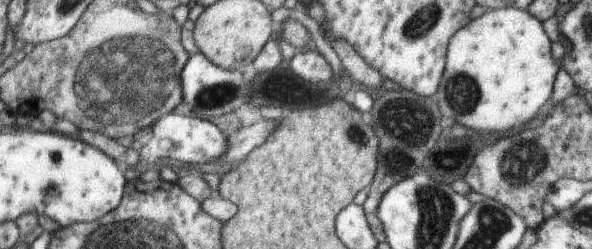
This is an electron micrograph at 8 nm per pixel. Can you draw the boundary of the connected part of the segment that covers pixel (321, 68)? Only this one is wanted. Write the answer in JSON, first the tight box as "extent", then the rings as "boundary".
{"extent":[290,50,333,82],"boundary":[[[300,50],[290,60],[290,69],[307,82],[329,82],[333,79],[333,69],[316,50]]]}

